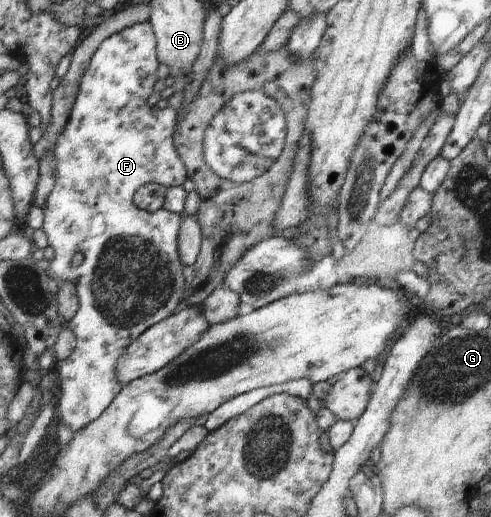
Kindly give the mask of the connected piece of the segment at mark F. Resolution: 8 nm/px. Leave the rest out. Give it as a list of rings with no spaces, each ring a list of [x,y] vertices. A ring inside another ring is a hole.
[[[150,21],[134,24],[116,32],[108,39],[105,39],[98,49],[92,55],[90,63],[80,79],[79,92],[76,96],[76,101],[70,110],[68,121],[62,130],[62,133],[57,137],[55,146],[53,147],[53,156],[55,157],[56,166],[56,181],[52,191],[47,197],[47,202],[44,213],[43,228],[47,235],[49,245],[54,250],[54,257],[46,266],[48,275],[54,283],[56,281],[70,282],[74,285],[77,291],[77,300],[79,306],[77,312],[73,315],[70,324],[71,330],[75,335],[75,350],[66,361],[57,362],[55,372],[57,375],[57,400],[56,400],[56,414],[54,415],[54,423],[59,423],[62,419],[68,427],[71,427],[73,433],[94,421],[120,393],[120,390],[125,386],[119,381],[116,371],[116,362],[121,358],[127,345],[134,341],[140,334],[143,334],[148,328],[151,328],[160,320],[166,319],[174,315],[179,309],[181,302],[181,295],[186,289],[187,283],[182,275],[184,265],[179,258],[179,231],[181,224],[181,217],[168,211],[146,212],[134,205],[133,195],[147,183],[157,183],[171,188],[172,186],[182,186],[187,178],[187,171],[185,163],[176,151],[173,142],[173,128],[177,123],[176,117],[172,116],[174,105],[172,104],[167,111],[156,112],[155,107],[148,105],[148,97],[154,91],[154,83],[158,80],[156,73],[160,67],[159,59],[157,58],[157,41],[156,36]]]

